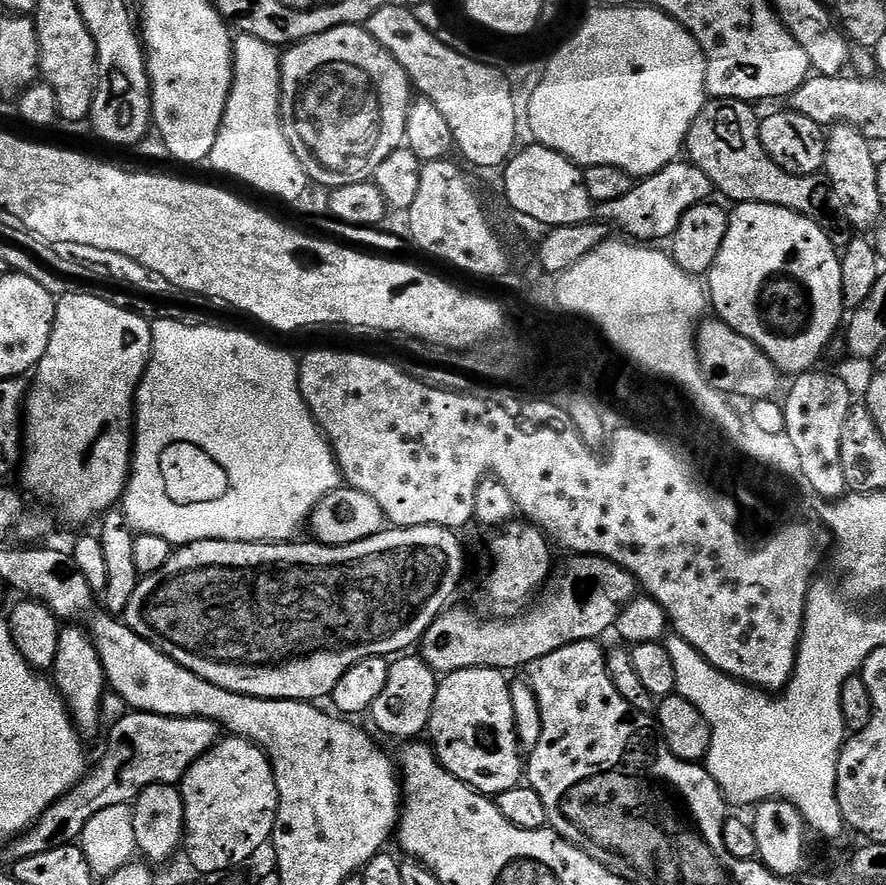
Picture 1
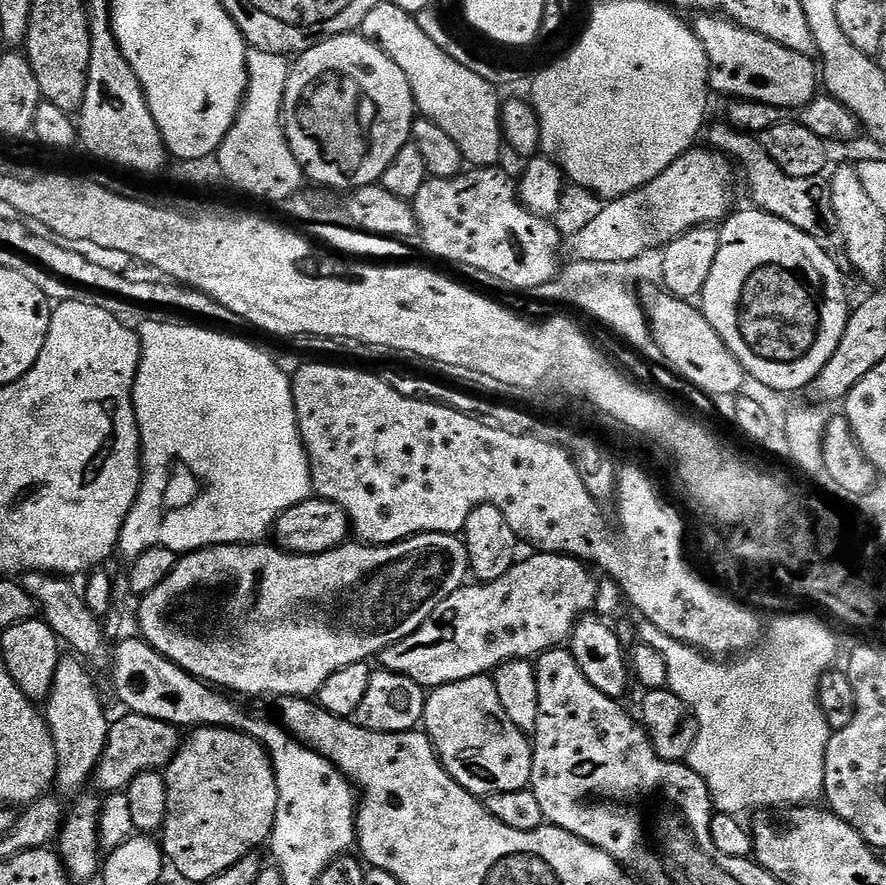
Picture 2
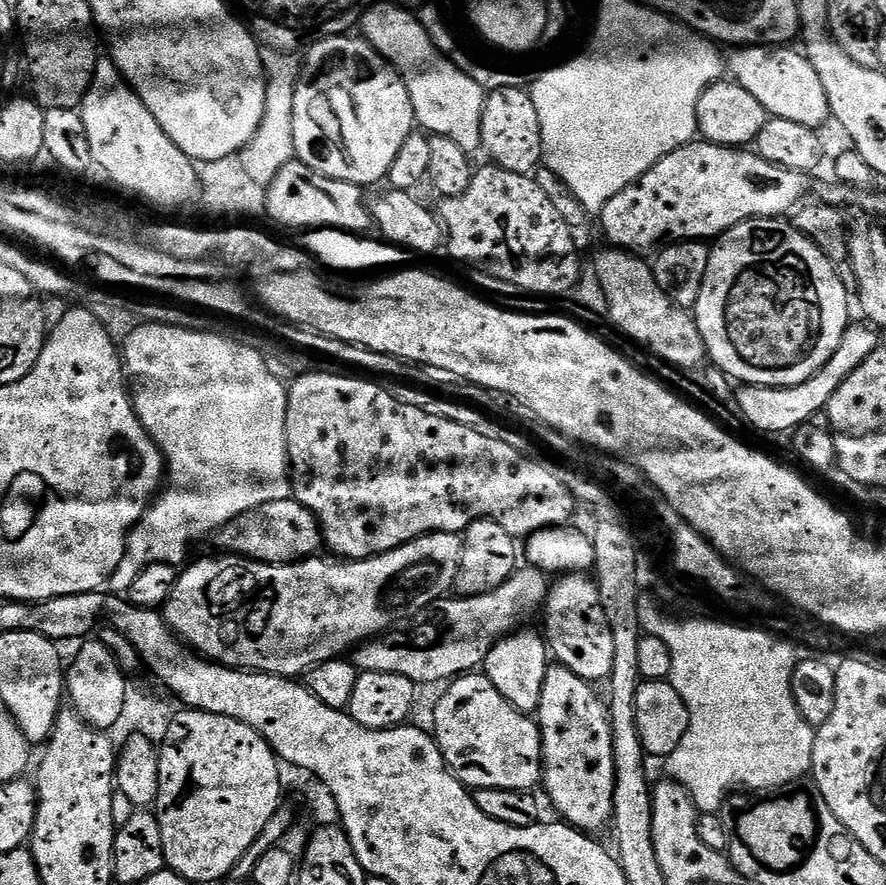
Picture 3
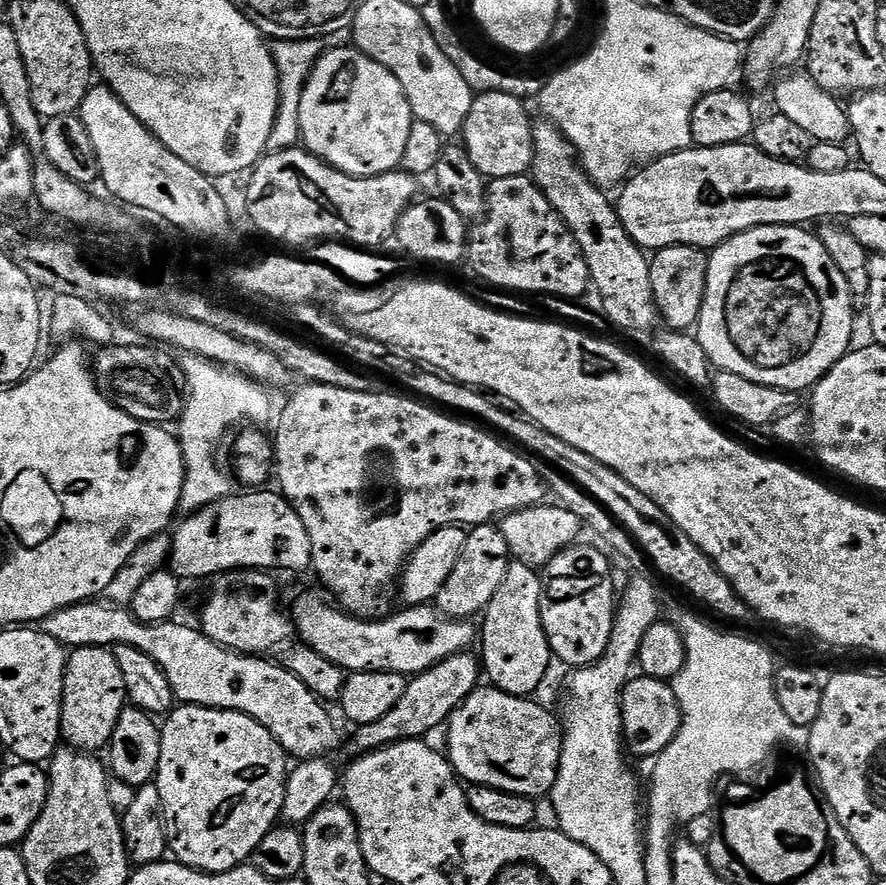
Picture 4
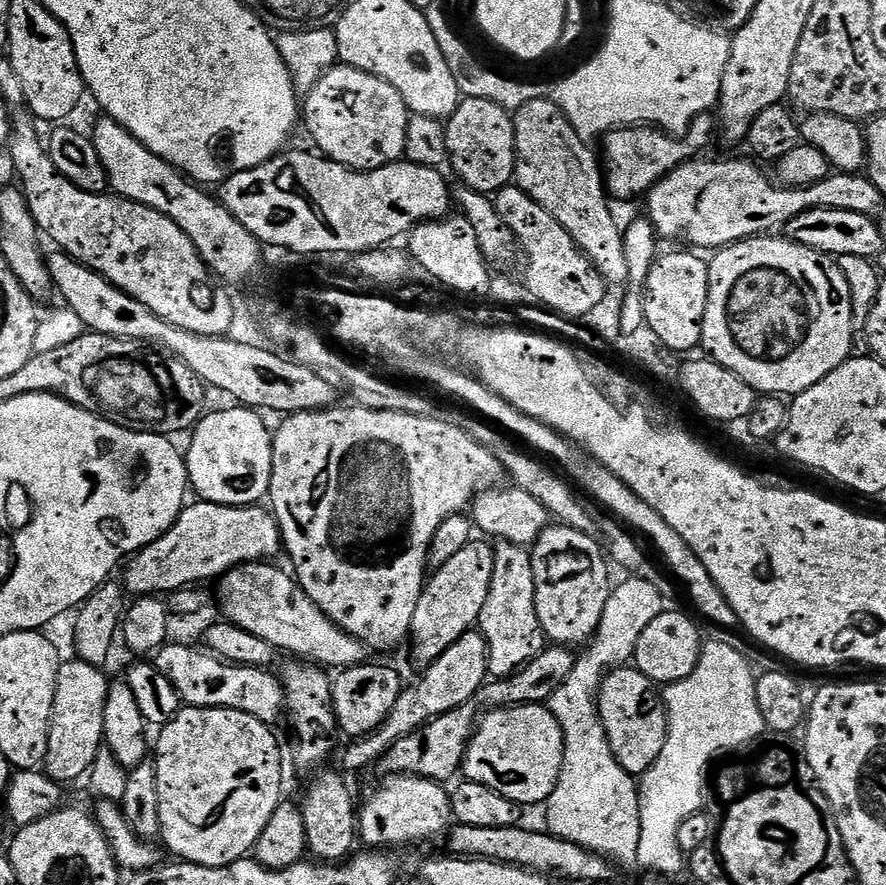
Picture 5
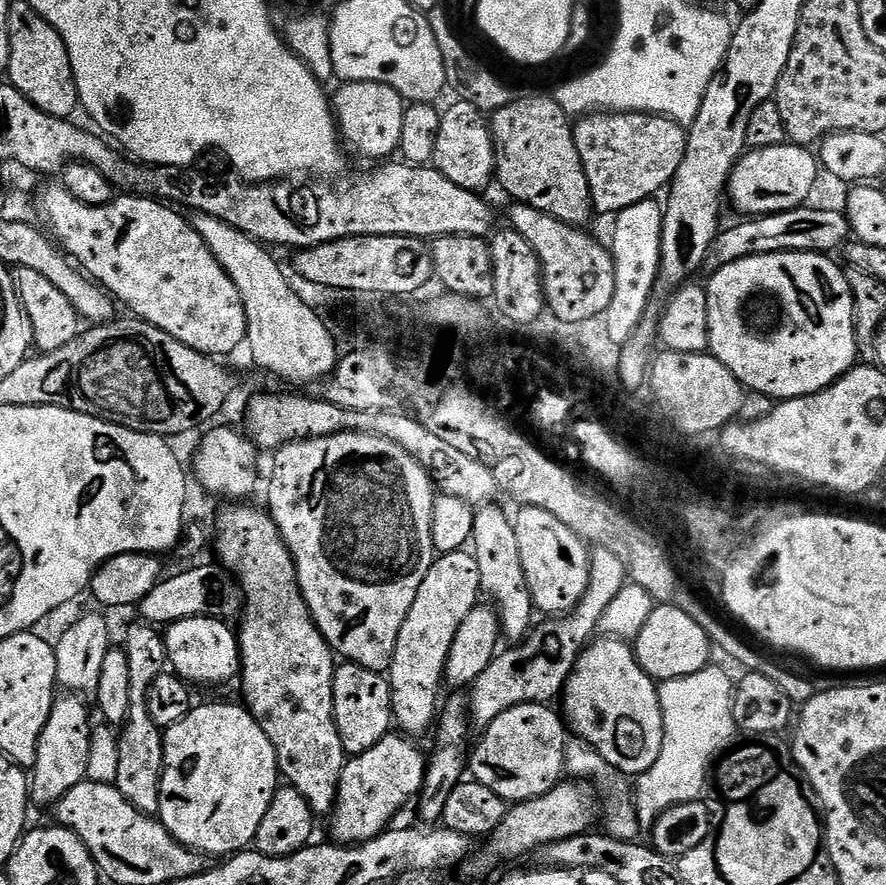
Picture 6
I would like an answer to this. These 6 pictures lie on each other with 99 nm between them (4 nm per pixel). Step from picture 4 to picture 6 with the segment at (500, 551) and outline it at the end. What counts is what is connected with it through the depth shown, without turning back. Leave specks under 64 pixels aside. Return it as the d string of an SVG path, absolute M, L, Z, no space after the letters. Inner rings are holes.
M471 551L445 552L433 559L422 586L418 586L418 598L414 598L414 606L410 606L410 614L406 614L402 630L398 630L398 646L394 646L392 665L386 673L392 691L392 718L401 733L420 738L428 727L428 731L433 727L442 700L440 684L445 683L444 667L451 643L466 616L481 600L478 562Z

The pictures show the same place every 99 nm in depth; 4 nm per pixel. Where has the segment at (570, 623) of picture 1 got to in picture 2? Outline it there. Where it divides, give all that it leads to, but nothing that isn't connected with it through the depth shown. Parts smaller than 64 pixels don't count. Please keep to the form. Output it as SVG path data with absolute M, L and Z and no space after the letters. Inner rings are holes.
M541 551L535 555L513 564L510 571L502 574L502 578L476 582L480 584L469 583L450 594L450 598L438 602L438 606L434 606L434 614L430 614L430 618L426 618L426 622L422 622L414 634L380 651L379 667L385 672L402 674L418 682L425 690L431 690L450 682L486 676L511 660L536 658L550 648L561 647L581 623L580 615L596 608L598 580L592 577L593 569L574 556Z

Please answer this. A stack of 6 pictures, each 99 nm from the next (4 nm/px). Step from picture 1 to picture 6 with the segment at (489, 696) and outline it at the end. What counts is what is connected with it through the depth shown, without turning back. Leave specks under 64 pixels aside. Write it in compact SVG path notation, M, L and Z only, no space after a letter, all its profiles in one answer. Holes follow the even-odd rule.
M523 704L506 710L506 714L498 714L489 728L483 729L480 745L470 752L470 776L482 786L490 786L494 794L503 800L519 802L533 800L546 794L556 784L561 783L564 771L564 749L566 747L566 724L561 713L548 704Z

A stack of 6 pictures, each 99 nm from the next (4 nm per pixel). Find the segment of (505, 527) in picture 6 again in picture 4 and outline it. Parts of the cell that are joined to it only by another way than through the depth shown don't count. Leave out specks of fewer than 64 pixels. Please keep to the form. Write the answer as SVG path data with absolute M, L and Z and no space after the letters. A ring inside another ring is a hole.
M509 563L506 578L498 586L494 598L490 598L482 613L484 628L478 632L479 659L487 683L500 688L511 696L531 697L540 688L548 667L554 664L554 655L546 630L543 629L540 603L543 598L543 582L537 569L525 564Z

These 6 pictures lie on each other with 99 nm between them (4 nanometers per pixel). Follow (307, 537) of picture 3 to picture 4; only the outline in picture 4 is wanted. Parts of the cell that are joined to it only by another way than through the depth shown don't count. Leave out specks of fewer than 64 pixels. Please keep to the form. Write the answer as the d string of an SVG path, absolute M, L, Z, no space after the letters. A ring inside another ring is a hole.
M248 490L245 496L233 494L207 504L191 513L180 524L176 536L171 537L172 551L170 553L170 568L181 581L200 580L203 576L215 578L225 572L237 570L276 570L272 568L289 568L292 572L311 569L312 555L309 552L310 540L302 520L284 499L279 491Z

